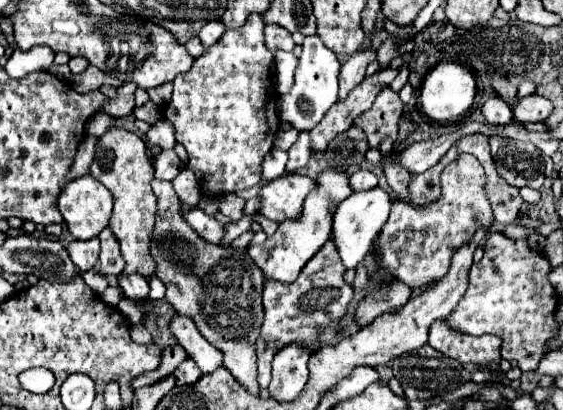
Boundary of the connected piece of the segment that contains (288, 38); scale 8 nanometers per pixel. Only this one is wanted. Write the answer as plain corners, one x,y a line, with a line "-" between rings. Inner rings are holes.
266,25
264,29
264,43
266,47
274,53
278,49
282,51
292,51
294,49
294,41
292,41
292,35
290,31
286,31
284,27
278,27
278,25

